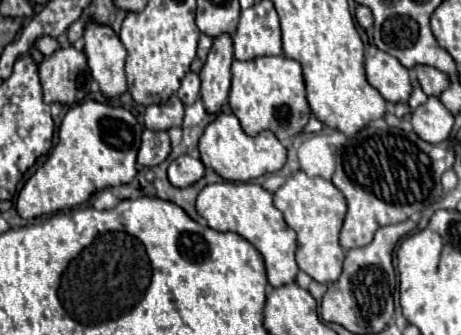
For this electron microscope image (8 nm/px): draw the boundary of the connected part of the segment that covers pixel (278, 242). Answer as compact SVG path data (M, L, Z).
M252 182L208 184L198 194L196 210L202 218L206 218L212 230L234 232L242 236L264 256L270 286L278 288L282 284L290 284L290 280L296 280L298 274L298 264L294 260L296 232L286 224L282 212L274 206L272 194L268 190Z

